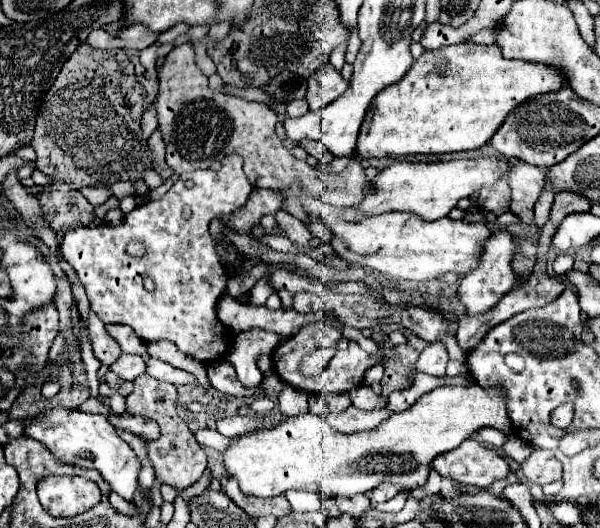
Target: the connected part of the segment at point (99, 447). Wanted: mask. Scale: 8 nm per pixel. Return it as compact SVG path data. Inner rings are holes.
M61 407L47 409L45 413L33 417L27 423L25 435L45 443L51 449L51 453L59 457L59 461L97 469L101 477L109 483L111 491L115 491L129 503L135 501L135 493L139 489L141 463L135 451L119 437L115 427L107 421L107 415L91 415L85 411L71 411Z

